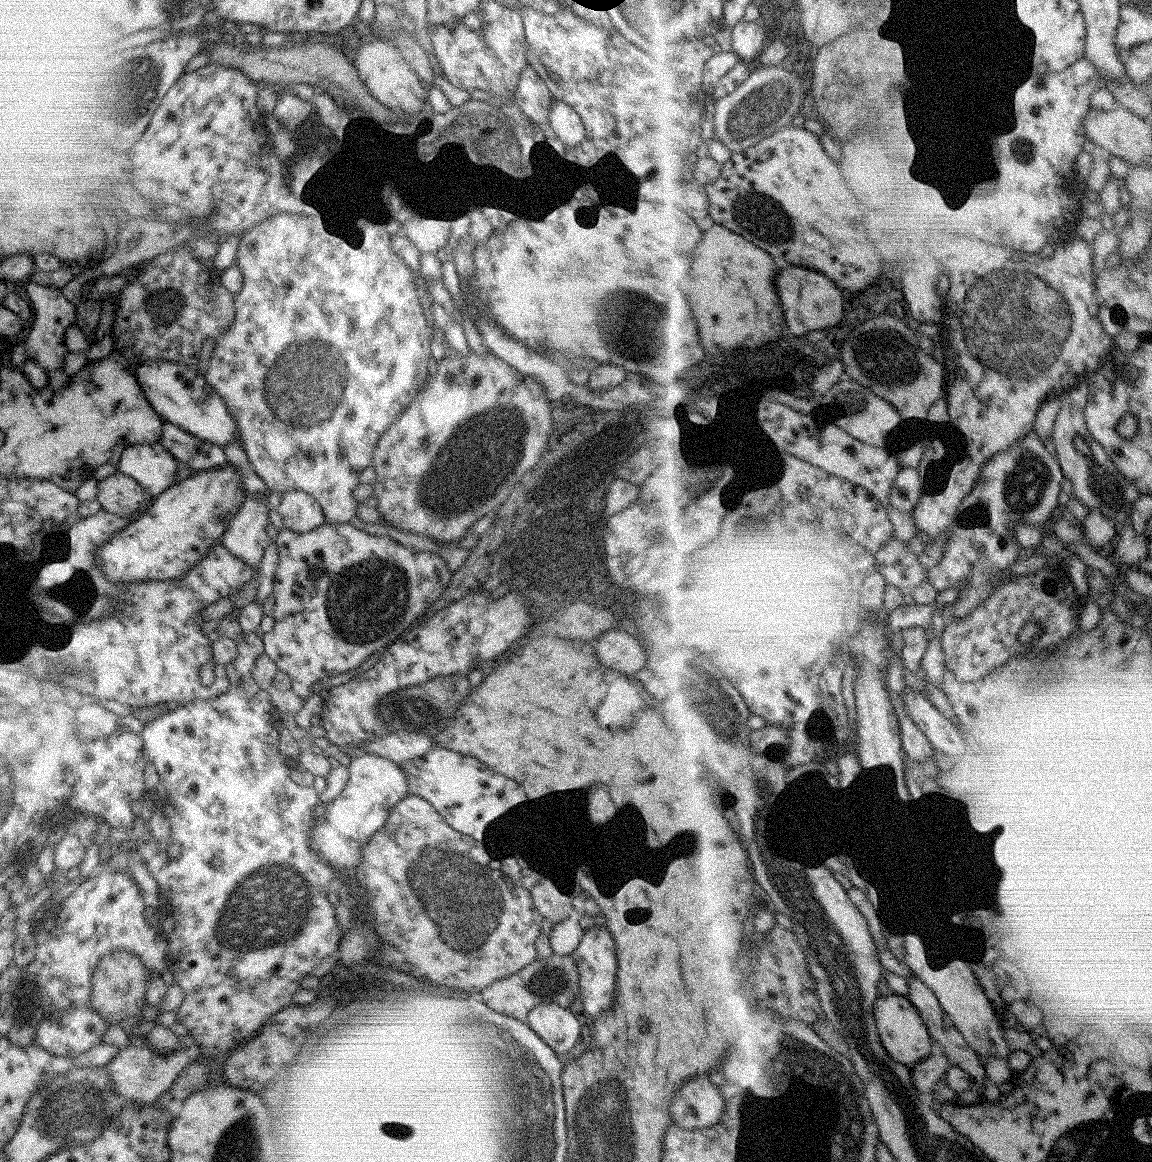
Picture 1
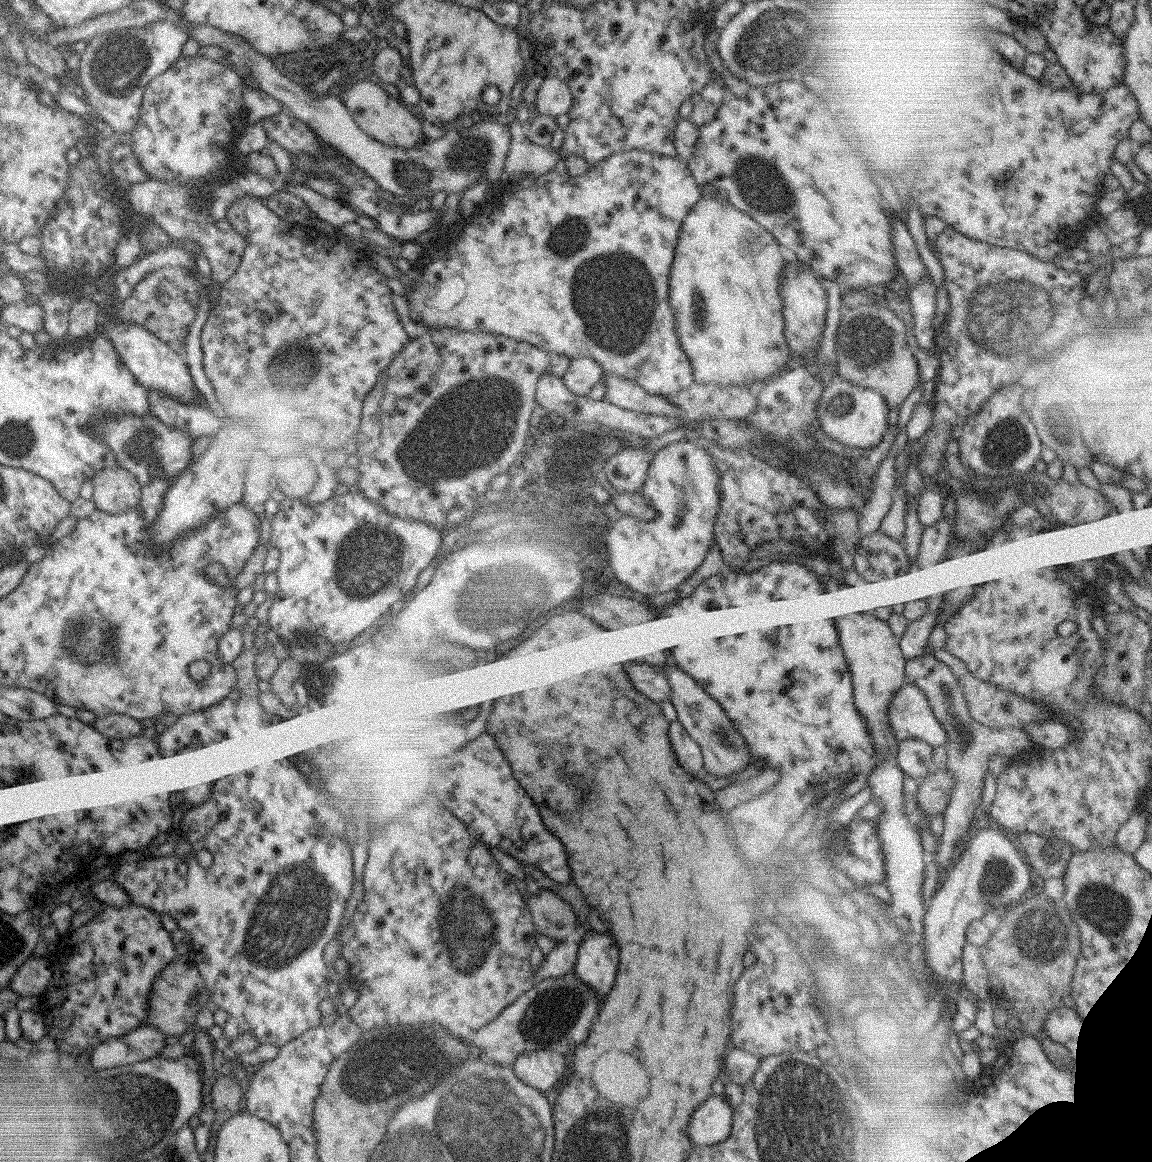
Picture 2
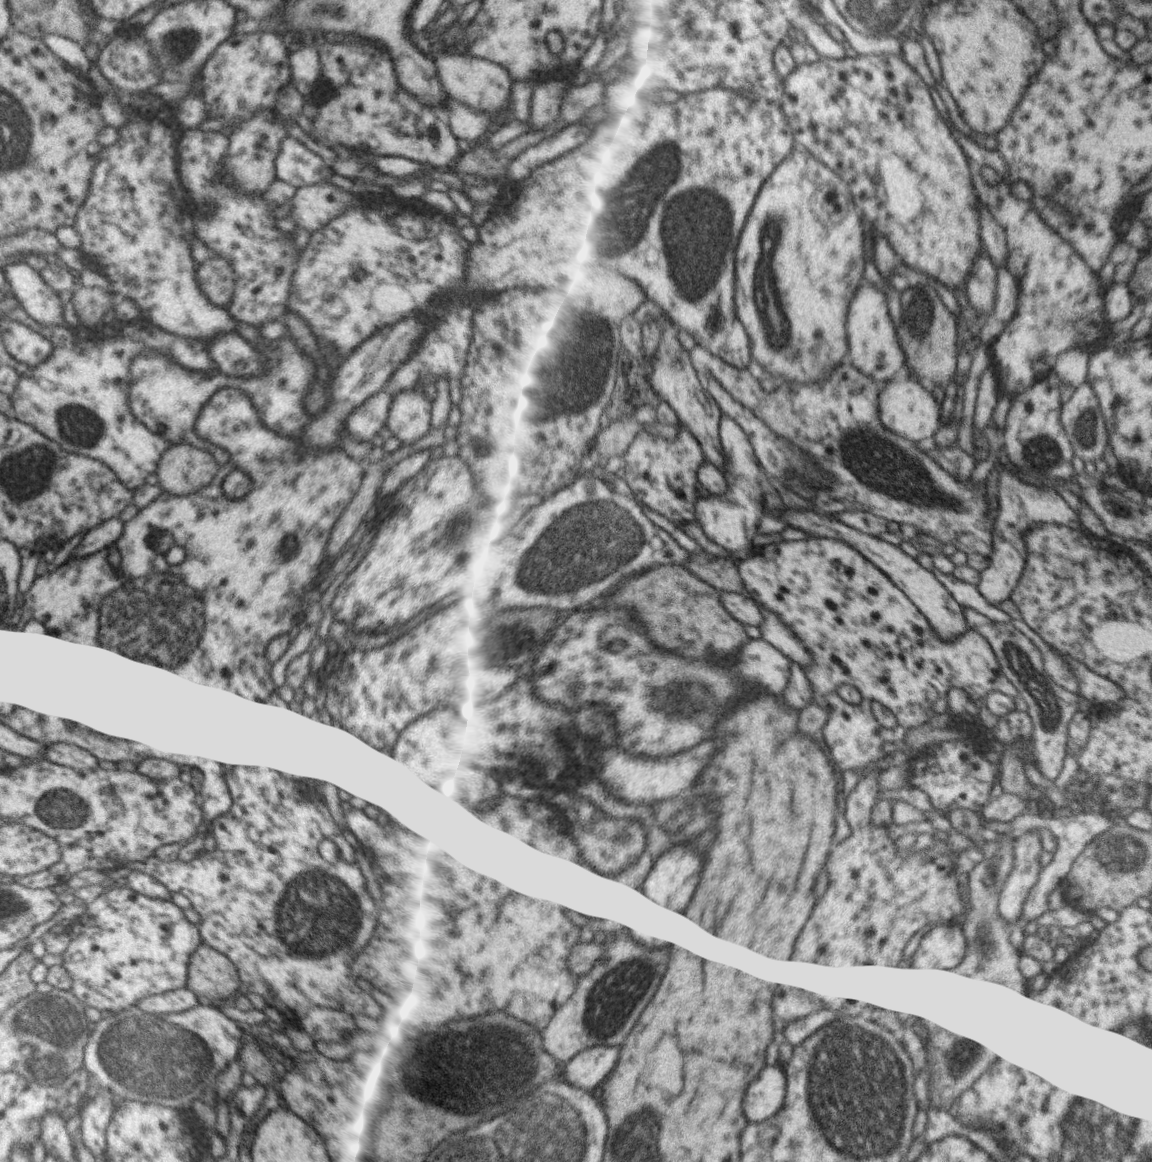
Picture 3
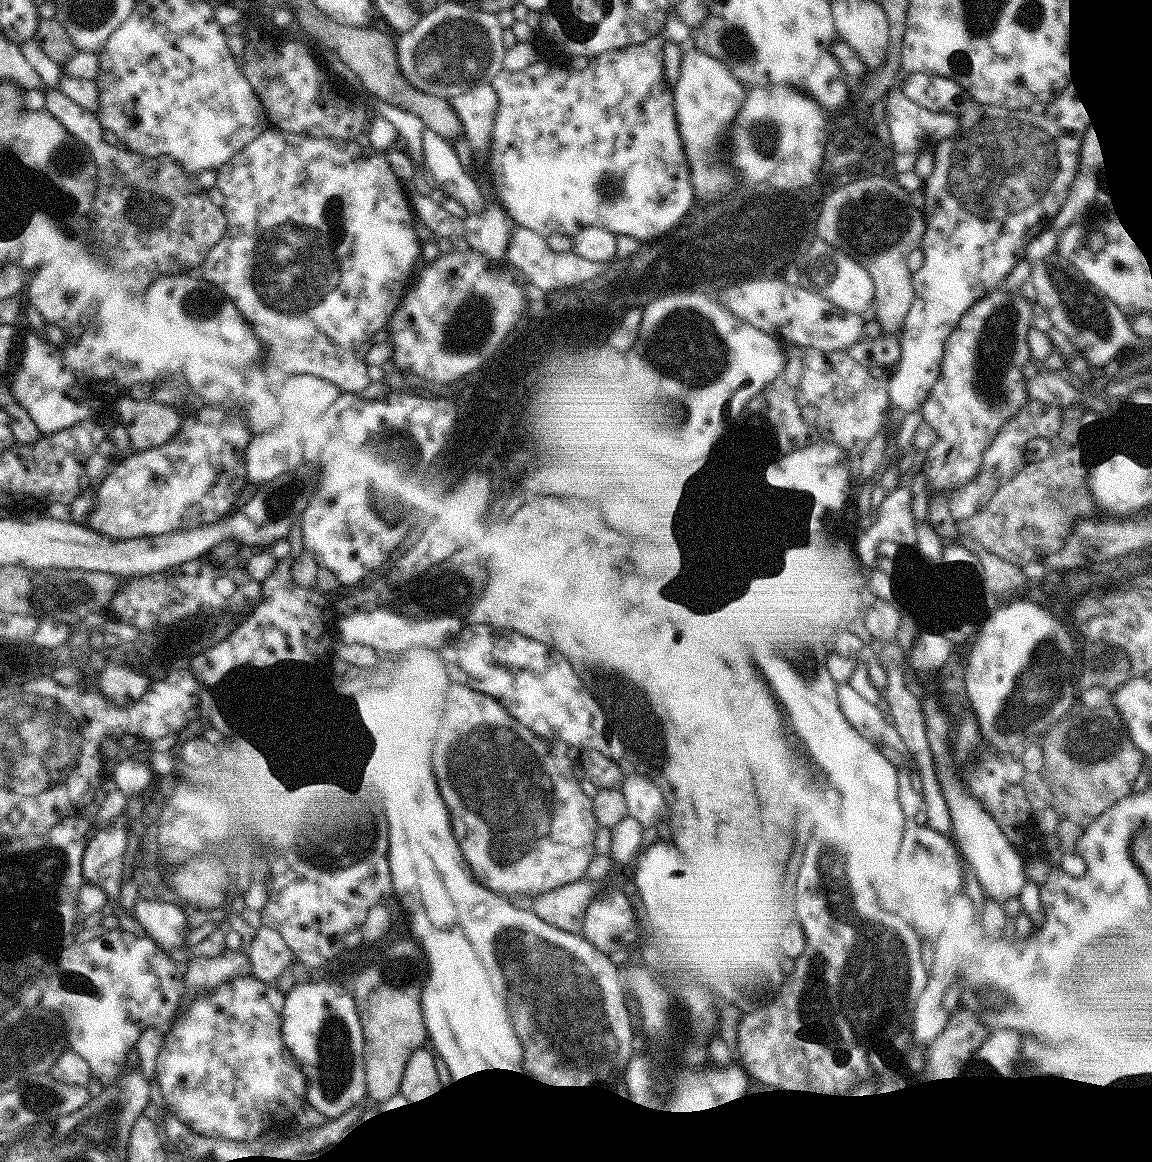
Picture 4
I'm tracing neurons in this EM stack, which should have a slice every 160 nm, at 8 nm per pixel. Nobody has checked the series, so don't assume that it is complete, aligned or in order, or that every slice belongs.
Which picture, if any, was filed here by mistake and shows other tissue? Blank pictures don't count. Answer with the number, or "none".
none

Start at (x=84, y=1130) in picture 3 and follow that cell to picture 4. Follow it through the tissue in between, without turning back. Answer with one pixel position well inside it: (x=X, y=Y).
(x=146, y=1152)

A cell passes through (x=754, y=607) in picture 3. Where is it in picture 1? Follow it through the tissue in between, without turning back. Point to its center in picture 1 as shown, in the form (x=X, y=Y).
(x=615, y=648)

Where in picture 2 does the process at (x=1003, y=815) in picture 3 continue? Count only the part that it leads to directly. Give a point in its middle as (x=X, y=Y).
(x=971, y=746)

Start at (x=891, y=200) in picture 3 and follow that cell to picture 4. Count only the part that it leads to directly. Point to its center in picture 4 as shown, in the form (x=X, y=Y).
(x=771, y=22)

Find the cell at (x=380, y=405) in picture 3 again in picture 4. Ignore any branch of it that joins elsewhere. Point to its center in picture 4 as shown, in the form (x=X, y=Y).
(x=276, y=452)

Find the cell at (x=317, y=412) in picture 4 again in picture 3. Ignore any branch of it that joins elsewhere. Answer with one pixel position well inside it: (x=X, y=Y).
(x=411, y=414)

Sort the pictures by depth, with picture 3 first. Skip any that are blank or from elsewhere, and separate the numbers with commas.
3, 2, 1, 4

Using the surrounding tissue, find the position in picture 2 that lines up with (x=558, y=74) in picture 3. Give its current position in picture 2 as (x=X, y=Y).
(x=478, y=132)

